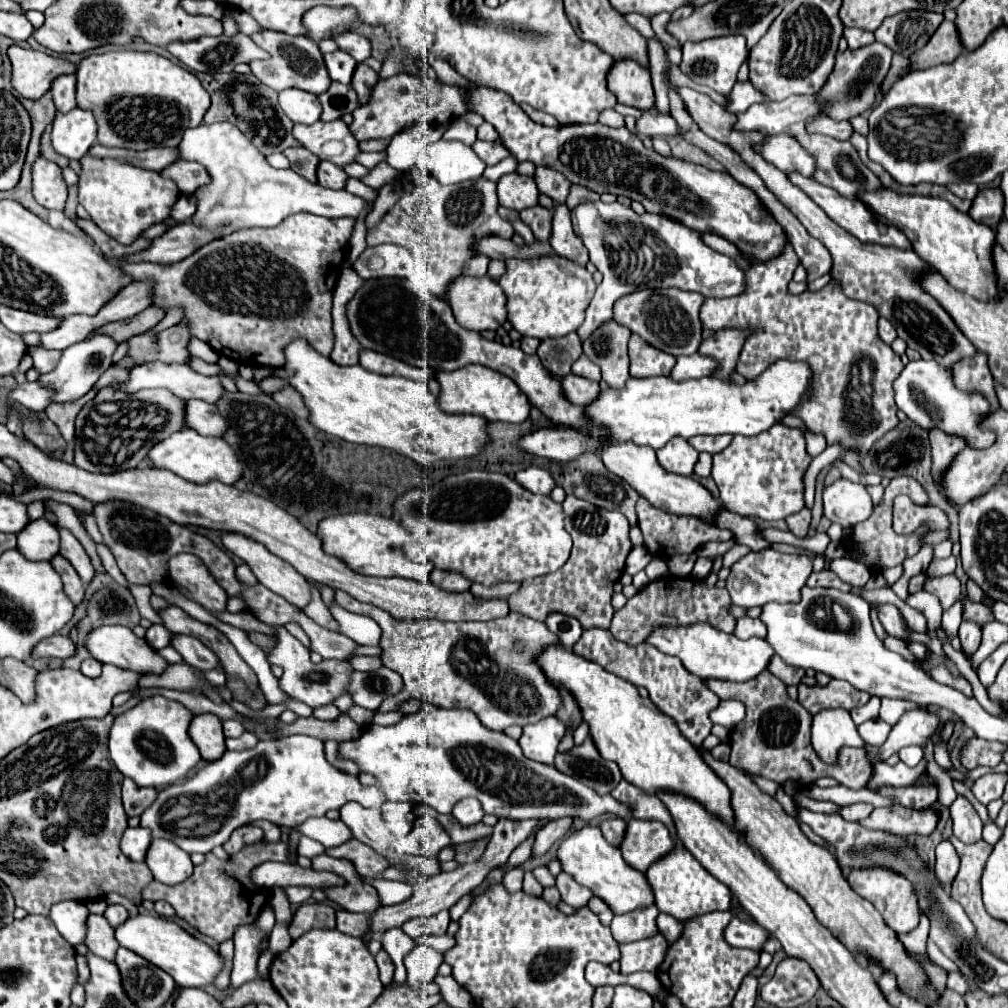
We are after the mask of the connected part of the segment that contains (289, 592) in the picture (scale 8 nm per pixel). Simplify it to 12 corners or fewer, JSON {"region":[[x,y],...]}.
{"region":[[222,537],[264,587],[294,607],[310,603],[310,583],[262,543]]}

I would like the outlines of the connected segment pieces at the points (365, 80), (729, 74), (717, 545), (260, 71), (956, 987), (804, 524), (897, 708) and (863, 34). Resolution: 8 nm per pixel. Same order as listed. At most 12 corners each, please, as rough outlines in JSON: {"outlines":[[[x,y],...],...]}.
{"outlines":[[[358,63],[352,87],[358,93],[359,106],[370,98],[370,89],[378,81],[374,69]],[[742,35],[682,45],[682,73],[728,95],[746,57]],[[734,538],[726,542],[710,542],[699,549],[697,555],[714,560],[724,555]],[[280,31],[252,39],[272,55],[252,73],[274,91],[322,95],[332,79],[308,37]],[[948,973],[948,989],[968,993],[968,983],[958,973]],[[810,509],[786,517],[788,529],[796,537],[806,537]],[[882,697],[882,721],[894,725],[906,711],[910,701]],[[846,27],[850,49],[864,47],[874,41],[874,33]]]}

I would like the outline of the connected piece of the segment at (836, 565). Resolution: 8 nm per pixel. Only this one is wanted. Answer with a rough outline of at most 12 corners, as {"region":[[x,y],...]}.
{"region":[[847,558],[833,560],[830,569],[853,587],[868,581],[865,565]]}

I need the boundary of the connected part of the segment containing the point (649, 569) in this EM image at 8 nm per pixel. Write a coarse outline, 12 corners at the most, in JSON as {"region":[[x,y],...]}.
{"region":[[658,557],[646,565],[644,571],[650,581],[668,577],[666,561]]}

